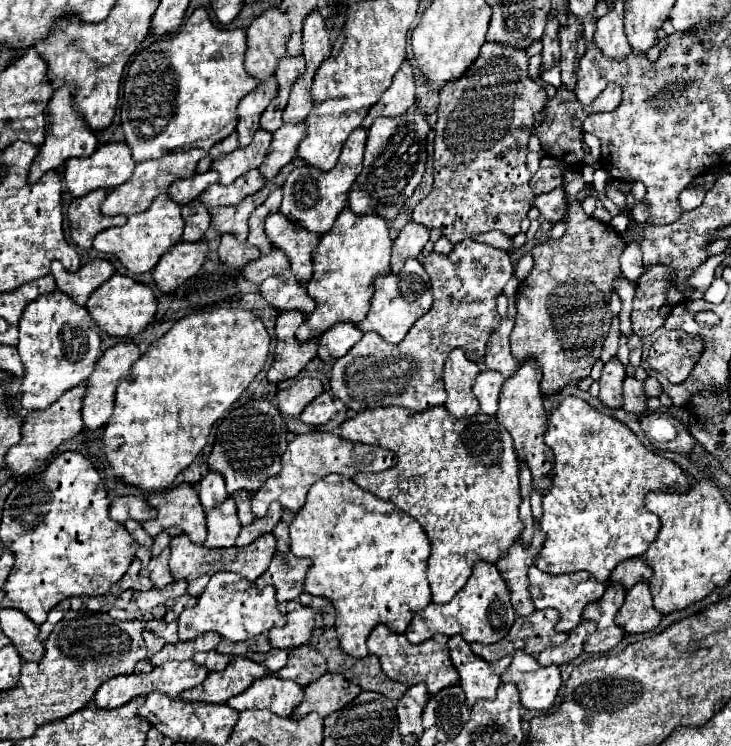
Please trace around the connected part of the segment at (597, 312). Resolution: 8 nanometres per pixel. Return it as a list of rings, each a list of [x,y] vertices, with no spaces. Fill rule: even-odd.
[[[579,202],[569,204],[565,226],[567,232],[563,238],[539,243],[531,250],[535,258],[535,268],[517,290],[517,318],[511,334],[511,354],[515,356],[517,364],[523,364],[531,358],[539,364],[543,372],[541,392],[545,396],[557,394],[567,384],[587,378],[591,374],[593,364],[599,360],[603,340],[613,320],[613,314],[609,312],[609,300],[615,292],[613,280],[623,276],[619,256],[627,246],[621,234],[611,228],[611,224],[589,218]]]

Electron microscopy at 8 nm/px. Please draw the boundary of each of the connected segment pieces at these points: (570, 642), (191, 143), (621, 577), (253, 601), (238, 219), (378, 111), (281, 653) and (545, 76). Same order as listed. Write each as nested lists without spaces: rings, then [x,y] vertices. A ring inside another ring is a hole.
[[[581,622],[579,628],[575,628],[575,632],[569,634],[569,638],[567,638],[565,644],[561,644],[561,646],[551,646],[551,648],[543,650],[543,652],[537,656],[537,662],[539,662],[541,666],[551,666],[551,664],[561,666],[561,664],[567,664],[567,662],[575,660],[575,658],[581,654],[581,650],[583,650],[585,638],[587,638],[591,632],[595,632],[595,624],[593,624],[593,622]]]
[[[197,8],[177,34],[161,36],[153,46],[139,52],[129,66],[127,80],[123,82],[123,100],[119,114],[133,160],[145,162],[161,158],[169,150],[209,150],[213,144],[233,134],[239,120],[237,104],[259,84],[245,70],[245,52],[245,32],[217,28],[205,8]]]
[[[631,558],[621,562],[609,576],[609,582],[613,584],[621,584],[625,590],[633,588],[639,582],[649,582],[651,578],[651,570],[649,566],[643,562],[643,558]]]
[[[217,572],[203,594],[199,596],[197,604],[193,608],[183,610],[179,616],[179,640],[187,642],[203,632],[219,632],[223,638],[231,642],[241,642],[255,638],[263,632],[269,632],[273,626],[285,626],[285,616],[277,608],[275,588],[265,586],[257,588],[253,582],[249,582],[241,574],[233,572]]]
[[[249,196],[247,200],[243,200],[243,204],[235,206],[235,208],[211,208],[209,210],[211,224],[219,236],[233,234],[237,240],[245,240],[247,232],[249,232],[247,220],[253,210],[255,210],[253,196]]]
[[[403,62],[401,68],[397,70],[397,74],[393,76],[393,84],[383,92],[383,96],[379,98],[375,108],[371,108],[371,112],[363,120],[361,128],[369,130],[373,120],[379,116],[389,116],[389,118],[401,116],[413,106],[413,102],[415,102],[415,76],[413,76],[411,64]]]
[[[271,648],[267,654],[249,654],[249,658],[257,658],[257,662],[259,664],[263,664],[269,672],[277,672],[279,668],[283,668],[285,666],[285,658],[287,658],[287,654],[285,654],[285,650],[279,650],[279,648]]]
[[[559,62],[553,66],[548,72],[543,72],[541,78],[544,82],[551,84],[555,88],[562,85],[561,82],[561,69]]]

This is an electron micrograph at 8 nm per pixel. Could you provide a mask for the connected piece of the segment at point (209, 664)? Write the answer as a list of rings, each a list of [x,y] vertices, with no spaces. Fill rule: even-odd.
[[[211,650],[211,652],[207,652],[205,668],[207,668],[209,672],[211,672],[211,670],[219,672],[219,670],[225,670],[225,668],[227,668],[229,660],[231,660],[231,656],[229,656],[229,654],[219,654],[217,650]]]

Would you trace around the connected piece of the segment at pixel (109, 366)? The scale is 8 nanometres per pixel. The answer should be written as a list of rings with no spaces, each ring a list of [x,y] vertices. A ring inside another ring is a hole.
[[[115,344],[105,350],[91,380],[87,380],[87,394],[83,400],[83,430],[103,428],[113,414],[113,400],[117,382],[127,376],[131,366],[139,360],[141,352],[135,344]]]

